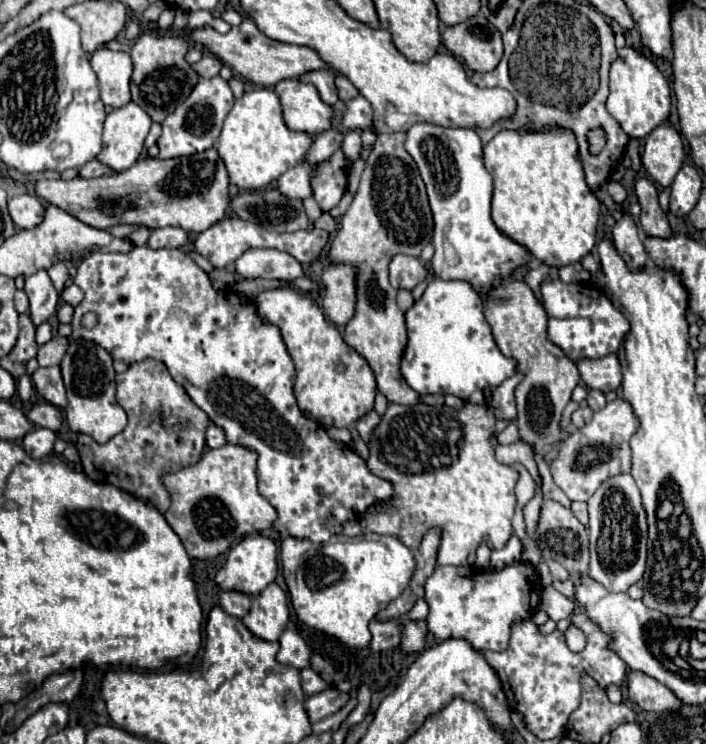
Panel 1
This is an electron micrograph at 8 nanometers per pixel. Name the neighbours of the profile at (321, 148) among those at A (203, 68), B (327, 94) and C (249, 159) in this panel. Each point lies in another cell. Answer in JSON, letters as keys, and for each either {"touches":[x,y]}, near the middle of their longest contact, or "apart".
{"A":"apart","B":"apart","C":{"touches":[305,150]}}

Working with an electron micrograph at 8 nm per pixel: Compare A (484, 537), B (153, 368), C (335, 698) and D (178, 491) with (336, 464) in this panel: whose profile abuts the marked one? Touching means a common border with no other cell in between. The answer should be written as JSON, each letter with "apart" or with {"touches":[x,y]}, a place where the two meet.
{"A":{"touches":[382,479]},"B":{"touches":[176,381]},"C":"apart","D":{"touches":[257,479]}}

